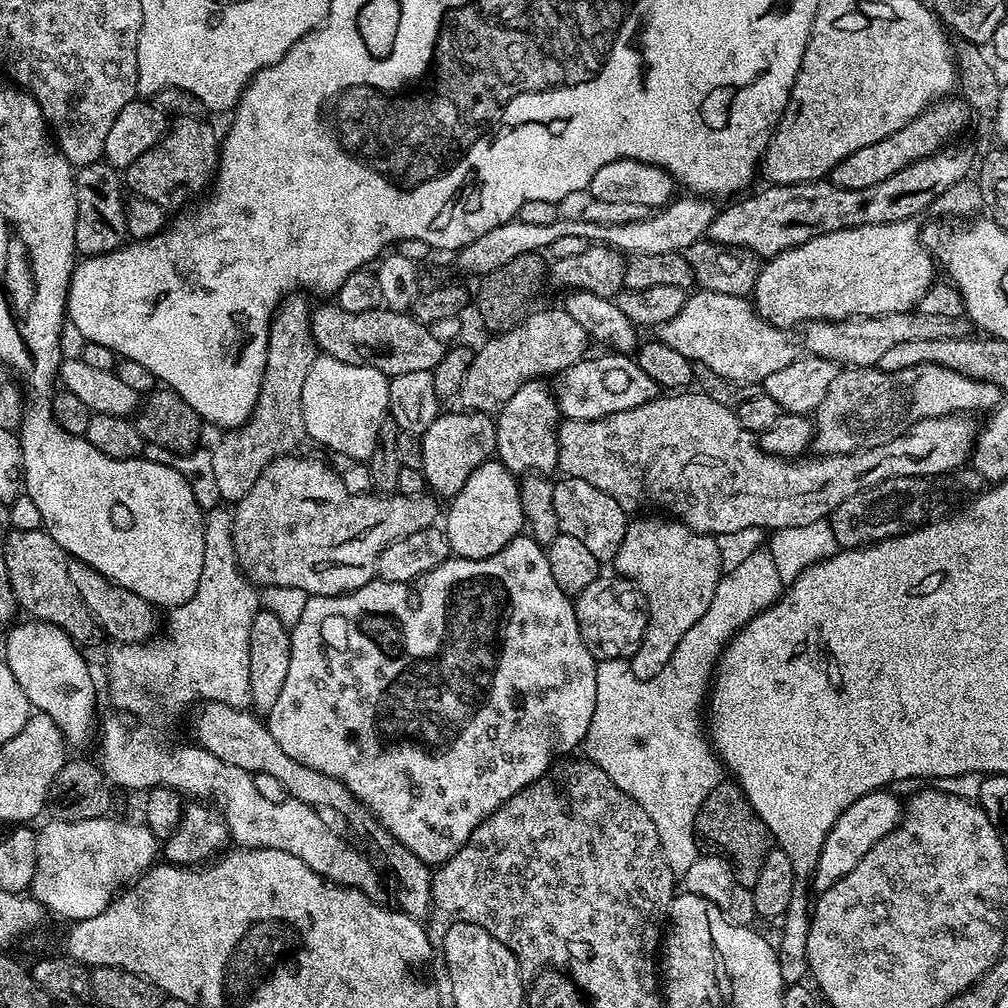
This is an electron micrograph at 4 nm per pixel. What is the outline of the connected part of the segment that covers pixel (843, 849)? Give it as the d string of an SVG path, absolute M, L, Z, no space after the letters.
M881 790L871 792L858 802L854 802L834 822L834 826L828 831L826 842L822 846L822 854L818 858L816 875L812 877L810 884L813 889L823 890L834 886L838 878L850 874L858 862L862 862L862 854L874 847L886 834L890 834L900 824L902 819L902 800L895 796L895 791Z

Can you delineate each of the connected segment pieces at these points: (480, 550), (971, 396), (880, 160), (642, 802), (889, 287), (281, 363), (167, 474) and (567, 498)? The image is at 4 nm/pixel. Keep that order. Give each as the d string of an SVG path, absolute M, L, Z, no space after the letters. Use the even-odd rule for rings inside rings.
M491 458L482 462L480 466L465 480L465 484L451 497L449 508L442 520L442 531L448 538L448 546L453 557L461 556L467 560L478 558L490 558L498 554L515 538L525 531L526 525L522 514L522 502L520 501L520 486L517 477L506 470L499 459Z
M919 364L906 366L906 370L883 372L879 366L870 368L845 367L837 371L834 382L830 382L830 390L826 390L826 398L822 398L814 413L814 435L810 445L813 453L822 456L834 454L850 454L859 448L882 446L882 442L890 442L890 438L898 438L914 422L934 418L935 416L955 416L957 414L976 414L979 408L995 409L1001 403L1000 387L988 380L975 380L966 374L958 374L958 370L950 370L941 364Z
M945 98L931 104L918 118L914 118L902 130L890 134L890 138L882 138L882 142L873 142L871 146L862 146L862 150L854 150L838 166L834 166L830 179L834 186L846 190L866 190L866 186L874 186L886 178L898 174L902 166L910 166L910 162L918 162L930 154L940 151L949 143L955 132L960 132L968 124L970 109L963 99Z
M767 547L754 550L750 558L744 559L734 570L724 572L718 582L718 590L714 590L714 598L706 614L682 634L682 642L674 646L674 654L670 654L670 662L658 674L649 680L639 680L632 672L631 663L627 659L601 660L596 665L596 681L598 682L598 698L594 702L594 718L590 718L590 730L582 745L585 757L600 768L646 814L650 814L650 822L654 822L654 830L658 830L658 838L662 846L662 854L671 866L673 873L683 874L694 866L696 857L702 849L696 838L696 819L698 810L710 794L722 783L722 761L712 747L712 741L706 735L706 720L702 713L706 708L706 697L714 683L716 669L720 663L728 643L738 631L735 620L743 621L744 592L760 592L763 588L783 589L785 583L779 577Z
M910 219L838 230L771 257L761 267L758 282L750 293L756 311L763 320L779 328L800 326L810 320L850 320L913 311L922 294L933 284L935 276L932 275L938 272L932 253L924 247L921 225L916 223Z
M288 298L276 309L272 324L268 328L268 353L262 374L262 386L258 394L258 402L249 414L248 421L238 428L225 431L224 436L216 444L216 449L211 449L215 481L220 491L221 501L235 502L248 493L250 486L258 482L258 474L270 461L279 456L286 456L297 451L296 443L305 439L304 423L300 399L302 398L302 382L306 382L306 370L310 370L316 361L318 349L312 340L312 325L310 323L310 304L300 298Z
M44 388L27 389L26 407L24 416L20 420L18 435L23 460L23 491L30 498L34 498L34 503L38 505L38 514L42 514L44 531L50 534L50 538L54 538L54 542L58 542L58 546L62 546L62 550L67 552L73 561L90 565L94 570L98 570L98 574L102 574L108 580L113 580L118 586L122 586L134 594L138 594L138 598L146 598L146 602L150 602L160 610L171 610L178 607L179 604L190 602L190 598L194 598L194 590L198 590L198 578L202 578L202 550L206 547L204 512L195 501L193 491L187 484L186 478L175 466L171 463L159 464L156 460L148 460L149 458L119 460L102 454L102 450L94 450L94 446L90 446L90 442L83 436L75 436L62 430L62 426L58 426L52 413L52 396Z
M564 476L554 483L554 511L558 513L558 526L561 532L570 534L570 538L578 538L601 562L615 561L618 546L622 546L622 538L626 538L626 530L630 523L629 513L624 511L610 494L602 494L598 486L590 486L582 478Z

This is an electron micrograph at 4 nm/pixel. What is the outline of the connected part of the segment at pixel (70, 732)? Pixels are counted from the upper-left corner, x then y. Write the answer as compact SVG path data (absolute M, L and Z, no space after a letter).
M35 618L25 621L25 624L17 623L7 629L8 641L4 644L3 659L10 666L14 678L18 678L18 686L22 686L22 694L26 694L33 709L54 718L69 745L80 744L91 732L93 735L98 724L96 684L80 653L83 651L58 626Z

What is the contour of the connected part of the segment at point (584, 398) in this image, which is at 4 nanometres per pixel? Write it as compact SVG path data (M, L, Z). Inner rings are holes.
M589 355L559 373L555 381L557 384L554 384L554 395L564 420L606 418L610 414L618 414L622 410L630 410L656 399L658 389L654 378L649 378L631 355L606 355L608 356Z

